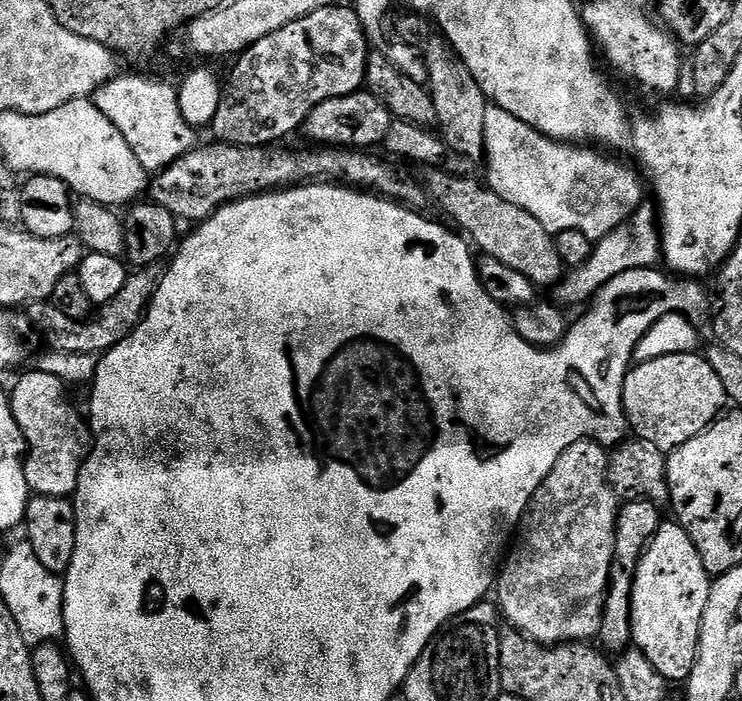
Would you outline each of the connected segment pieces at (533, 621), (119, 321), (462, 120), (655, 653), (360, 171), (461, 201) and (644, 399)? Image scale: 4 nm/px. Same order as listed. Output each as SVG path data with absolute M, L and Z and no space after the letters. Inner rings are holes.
M595 438L579 440L574 442L574 446L570 446L570 450L566 450L558 458L558 462L554 462L554 470L550 470L550 474L546 474L546 478L538 486L538 490L533 494L532 500L528 504L523 516L520 517L518 525L518 535L515 537L514 543L511 545L510 551L507 553L506 559L503 561L502 567L499 569L498 575L494 581L494 600L498 605L498 612L501 617L508 619L507 623L515 628L517 632L523 636L529 636L534 642L539 644L571 644L573 642L588 642L599 637L600 622L602 618L602 610L604 609L604 594L608 590L608 579L610 578L610 566L614 558L614 538L616 537L616 516L619 514L622 504L616 495L616 491L612 489L608 482L608 458L609 453L603 444L600 444Z
M152 264L149 268L136 268L128 275L126 286L118 290L117 296L109 304L99 305L98 311L87 320L66 318L66 314L62 314L62 310L58 310L51 302L31 305L30 319L39 331L40 328L44 331L44 336L48 339L47 347L53 352L91 356L109 352L111 348L118 346L118 342L125 340L144 319L148 303L152 301L156 288L160 285L161 275L160 264Z
M429 35L422 48L424 65L428 71L426 87L434 98L434 110L438 110L435 127L448 145L449 153L456 155L457 152L468 160L483 161L486 146L486 110L490 107L490 102L484 97L482 86L474 82L470 66L462 62L460 55L453 50L451 42L444 39L443 35L435 35Z
M679 522L661 523L660 528L654 534L652 541L645 548L642 558L636 567L636 577L632 583L632 644L635 651L646 654L646 658L650 658L650 666L654 666L654 670L658 670L658 674L662 674L665 680L669 682L687 681L688 675L692 673L692 667L696 661L696 651L698 650L698 634L702 626L702 610L706 610L706 598L710 598L710 586L713 577L708 575L706 566L702 566L702 558L698 554L698 550L694 546L694 542L690 538L690 534L686 534L686 530Z
M212 142L209 148L197 146L191 152L186 153L182 158L178 158L172 165L164 169L151 181L150 200L153 204L166 206L170 214L174 214L181 221L192 220L199 222L208 219L219 208L234 200L244 200L247 196L259 196L262 192L271 192L282 188L299 186L309 182L331 182L341 186L351 186L357 190L367 190L377 196L383 196L390 200L395 200L407 207L417 210L423 209L426 202L426 192L419 183L416 184L408 176L403 176L398 169L387 159L379 160L372 156L368 150L339 150L332 148L329 150L314 150L318 152L291 152L284 146L261 146L258 148L240 148L236 144L221 144Z
M432 166L427 169L428 172L422 179L423 187L426 189L427 195L444 210L449 216L447 219L483 255L492 258L498 258L506 266L511 266L514 270L518 270L518 274L522 274L526 278L530 278L530 282L537 286L549 284L555 286L560 283L565 275L566 266L562 262L562 258L558 258L558 250L556 249L556 241L553 233L546 230L546 226L542 226L542 222L538 222L538 218L534 218L534 214L526 214L526 210L522 210L522 206L514 206L514 202L506 202L506 198L498 198L498 194L494 194L494 190L488 187L487 183L471 180L468 176L455 176L452 172L443 172L445 169L440 166Z
M695 352L636 364L624 379L624 413L629 429L639 439L654 442L665 454L705 432L725 411L724 404L726 393L718 374L703 355Z

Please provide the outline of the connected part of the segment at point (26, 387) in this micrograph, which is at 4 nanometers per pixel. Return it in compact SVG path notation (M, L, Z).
M31 370L10 388L12 413L24 435L27 448L24 473L29 493L37 496L71 497L78 474L90 451L90 424L68 401L69 389L54 374Z

